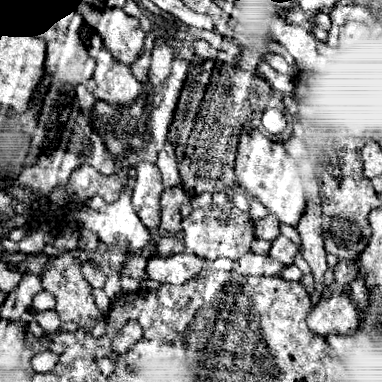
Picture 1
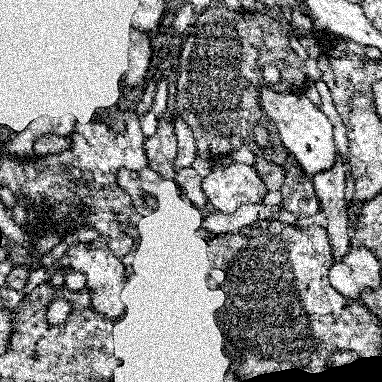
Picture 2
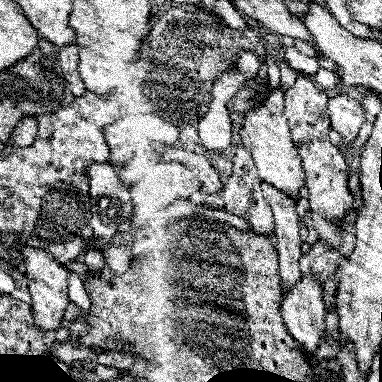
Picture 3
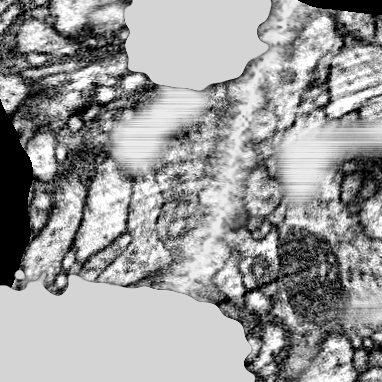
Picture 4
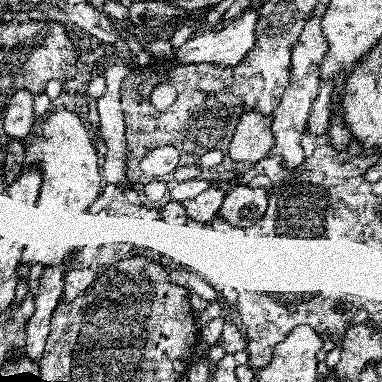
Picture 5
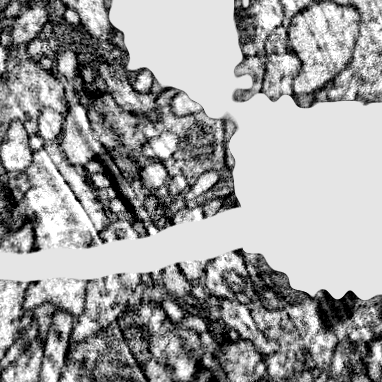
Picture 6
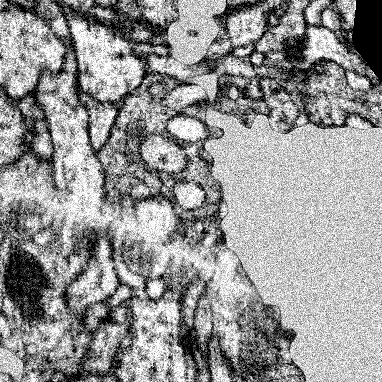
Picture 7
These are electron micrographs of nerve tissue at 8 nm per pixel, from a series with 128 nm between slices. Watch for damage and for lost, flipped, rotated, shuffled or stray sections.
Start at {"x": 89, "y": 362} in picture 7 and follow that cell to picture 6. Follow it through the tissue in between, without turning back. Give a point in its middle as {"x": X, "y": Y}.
{"x": 237, "y": 317}

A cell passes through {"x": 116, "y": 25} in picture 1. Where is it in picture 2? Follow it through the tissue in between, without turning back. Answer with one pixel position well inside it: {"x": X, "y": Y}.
{"x": 144, "y": 7}

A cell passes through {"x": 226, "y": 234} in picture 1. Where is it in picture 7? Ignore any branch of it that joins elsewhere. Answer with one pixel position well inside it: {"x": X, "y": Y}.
{"x": 158, "y": 216}

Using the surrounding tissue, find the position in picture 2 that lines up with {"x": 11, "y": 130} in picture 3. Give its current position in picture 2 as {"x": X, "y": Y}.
{"x": 47, "y": 140}

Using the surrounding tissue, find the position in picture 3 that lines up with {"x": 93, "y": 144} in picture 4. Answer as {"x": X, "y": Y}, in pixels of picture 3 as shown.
{"x": 299, "y": 111}

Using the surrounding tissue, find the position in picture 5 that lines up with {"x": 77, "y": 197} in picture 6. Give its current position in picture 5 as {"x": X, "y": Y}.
{"x": 77, "y": 180}

